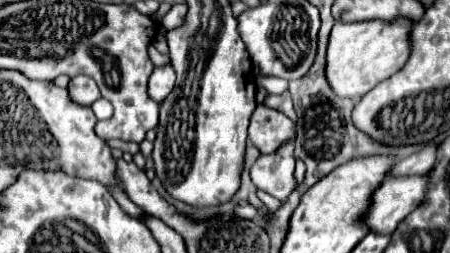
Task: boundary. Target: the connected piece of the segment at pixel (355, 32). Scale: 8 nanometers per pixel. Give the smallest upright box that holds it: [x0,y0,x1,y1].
[325,20,409,98]

